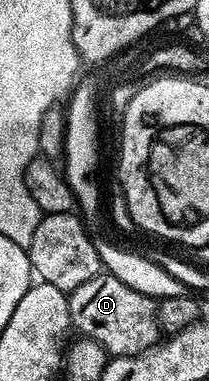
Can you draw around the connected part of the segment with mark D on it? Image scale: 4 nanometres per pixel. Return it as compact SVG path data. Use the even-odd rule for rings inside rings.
M100 271L89 283L81 283L68 296L69 315L76 334L92 337L97 343L103 345L103 349L111 357L136 357L138 353L144 353L146 349L152 349L161 340L161 330L157 323L157 311L155 310L156 298L141 295L141 291L133 291L133 287L125 287L121 279L113 274Z

